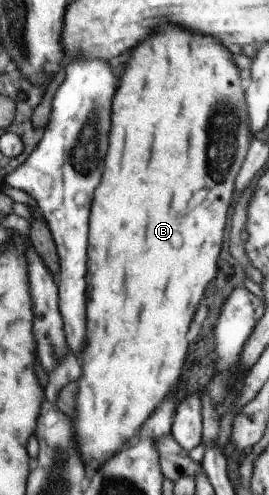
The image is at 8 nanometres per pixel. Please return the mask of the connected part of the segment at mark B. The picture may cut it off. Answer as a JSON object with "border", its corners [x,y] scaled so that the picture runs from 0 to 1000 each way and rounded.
{"border":[[[621,48],[606,53],[606,61],[561,69],[532,89],[517,89],[502,97],[502,105],[487,109],[480,125],[472,125],[472,137],[465,137],[465,149],[450,158],[457,166],[442,166],[442,182],[428,190],[428,222],[420,222],[420,259],[413,259],[413,303],[398,311],[398,343],[383,352],[383,368],[368,376],[368,384],[353,388],[353,416],[346,416],[346,428],[338,428],[338,586],[331,586],[331,614],[323,614],[323,634],[331,634],[331,667],[338,667],[338,699],[323,699],[323,707],[309,711],[309,731],[316,731],[316,756],[309,764],[294,768],[294,780],[301,780],[301,792],[294,792],[294,844],[286,844],[286,861],[279,861],[279,877],[294,885],[294,901],[301,901],[301,917],[309,925],[323,929],[331,921],[346,929],[390,929],[405,917],[428,917],[442,913],[517,869],[524,861],[539,857],[539,848],[576,832],[576,824],[628,800],[628,792],[643,788],[643,780],[658,776],[673,752],[680,752],[680,739],[688,739],[688,727],[695,727],[695,715],[703,715],[703,687],[695,687],[695,671],[710,663],[710,651],[725,642],[725,630],[770,590],[770,578],[784,574],[784,566],[807,558],[807,545],[814,545],[814,513],[829,505],[829,473],[844,465],[844,444],[851,444],[851,420],[866,412],[866,388],[877,388],[881,352],[896,347],[907,327],[914,325],[926,307],[926,295],[933,295],[933,279],[941,279],[937,263],[926,263],[933,255],[933,242],[926,242],[929,214],[922,202],[911,198],[911,178],[888,170],[896,158],[896,141],[874,125],[874,113],[866,105],[822,89],[807,77],[792,73],[762,73],[762,69],[717,69],[710,61],[688,61],[673,53],[643,53],[643,48]]]}

